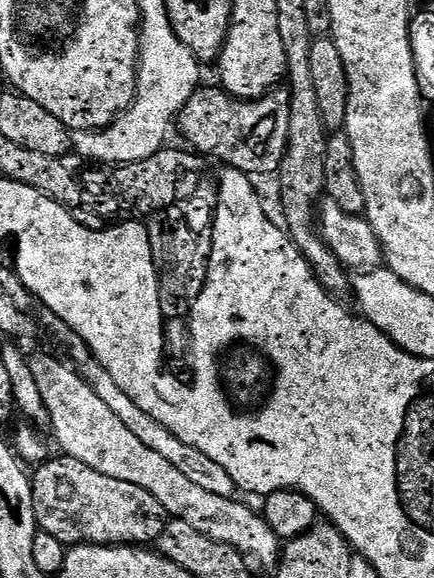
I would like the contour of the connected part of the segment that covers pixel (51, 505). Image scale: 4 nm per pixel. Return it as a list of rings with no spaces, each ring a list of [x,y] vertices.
[[[66,457],[48,458],[46,463],[40,463],[34,468],[33,474],[30,476],[31,492],[33,493],[33,509],[35,510],[35,522],[38,530],[49,533],[49,537],[57,537],[57,541],[61,541],[63,546],[70,549],[73,547],[117,547],[120,545],[151,545],[154,544],[165,529],[165,525],[169,522],[167,510],[161,505],[161,501],[157,501],[157,497],[153,497],[153,493],[145,493],[145,489],[141,489],[138,485],[129,485],[129,481],[117,481],[113,477],[105,477],[105,473],[97,473],[97,469],[89,469],[89,465],[85,465],[76,459],[68,459]]]

